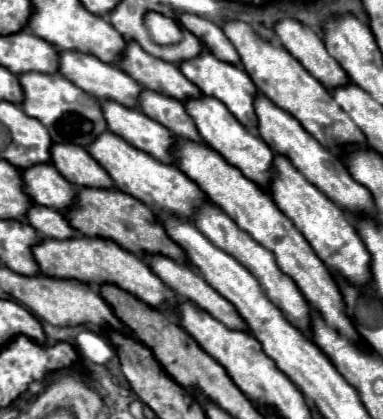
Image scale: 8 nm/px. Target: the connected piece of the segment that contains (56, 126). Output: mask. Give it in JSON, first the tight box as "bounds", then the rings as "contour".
{"bounds":[18,72,106,146],"contour":[[[24,72],[18,76],[18,82],[22,86],[24,92],[24,100],[22,100],[22,110],[40,120],[54,142],[70,142],[70,144],[78,144],[78,146],[88,146],[100,132],[106,130],[106,120],[102,116],[102,110],[98,106],[96,110],[96,102],[92,100],[88,104],[88,98],[80,88],[76,88],[70,80],[66,80],[64,76],[60,76],[60,72],[54,74],[42,74],[42,72]]]}

